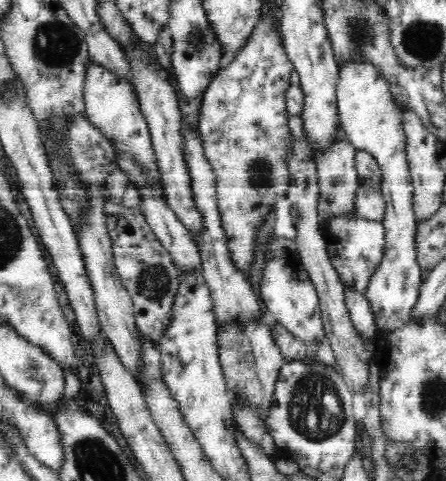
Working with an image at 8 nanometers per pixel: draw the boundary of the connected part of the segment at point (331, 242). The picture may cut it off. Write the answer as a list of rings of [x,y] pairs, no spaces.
[[[346,214],[342,218],[334,218],[328,222],[325,238],[330,261],[344,288],[365,294],[374,270],[384,256],[386,232],[383,223],[364,220],[355,214]]]

